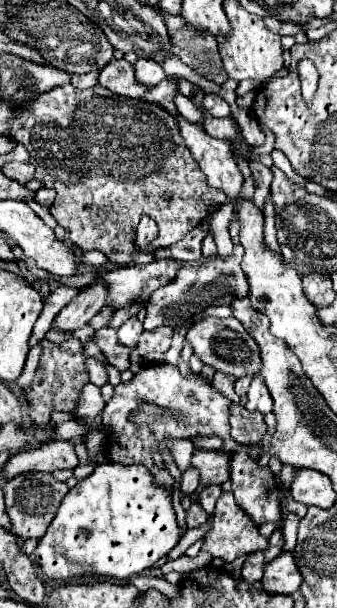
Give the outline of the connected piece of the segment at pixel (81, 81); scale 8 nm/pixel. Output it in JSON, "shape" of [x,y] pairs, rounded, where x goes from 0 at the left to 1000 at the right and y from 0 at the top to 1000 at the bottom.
{"shape":[[[282,113],[282,117],[264,117],[264,120],[246,120],[246,123],[211,123],[211,140],[217,143],[234,143],[234,146],[270,146],[276,140],[288,140],[288,133],[294,133],[294,113]]]}

